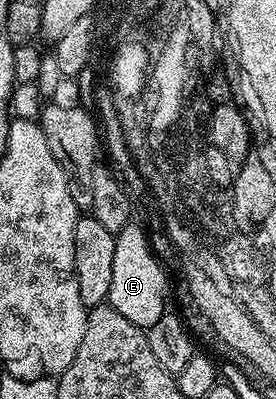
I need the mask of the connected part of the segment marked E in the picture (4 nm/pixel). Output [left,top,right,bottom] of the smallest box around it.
[107,224,169,328]

